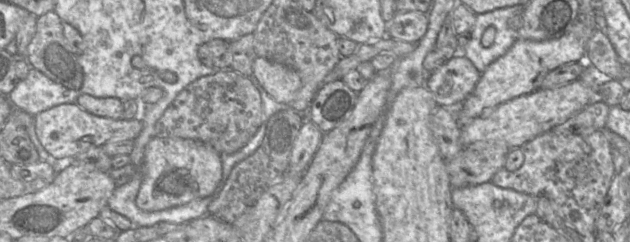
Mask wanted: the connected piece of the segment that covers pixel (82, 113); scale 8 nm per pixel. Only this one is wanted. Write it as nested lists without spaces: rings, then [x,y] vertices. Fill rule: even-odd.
[[[65,103],[35,115],[35,132],[43,148],[54,158],[75,158],[93,147],[101,147],[114,140],[134,140],[143,129],[139,119],[111,119],[99,117],[77,103]]]

